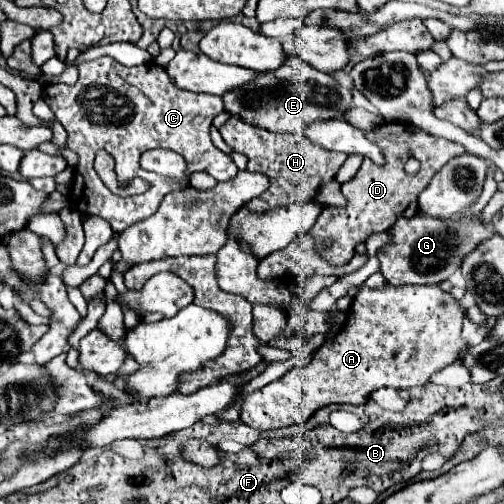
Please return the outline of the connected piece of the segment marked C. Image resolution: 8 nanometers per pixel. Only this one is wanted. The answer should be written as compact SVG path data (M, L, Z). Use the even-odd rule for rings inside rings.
M111 56L79 62L79 80L73 86L51 84L43 92L43 100L55 112L57 122L67 130L67 148L79 154L79 166L71 184L69 200L79 210L79 200L85 202L85 214L105 218L115 232L123 232L133 222L141 222L157 212L165 194L181 188L179 180L147 172L139 166L139 158L145 150L169 148L179 152L187 162L187 172L207 172L217 182L231 180L237 174L233 160L215 148L211 142L211 122L223 112L223 100L213 94L195 94L171 86L165 68L155 62L127 68ZM97 150L107 150L115 158L117 176L133 176L151 182L149 192L139 196L115 196L93 170L93 158Z

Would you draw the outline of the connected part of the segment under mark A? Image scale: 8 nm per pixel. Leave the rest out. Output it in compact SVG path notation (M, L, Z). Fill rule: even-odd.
M361 286L343 328L327 338L307 366L291 368L279 380L247 394L239 410L239 420L257 430L275 430L291 424L307 424L319 408L329 404L365 404L377 388L407 390L411 386L425 386L431 374L457 362L467 352L469 346L461 338L463 318L465 308L439 286L387 286L375 290Z

